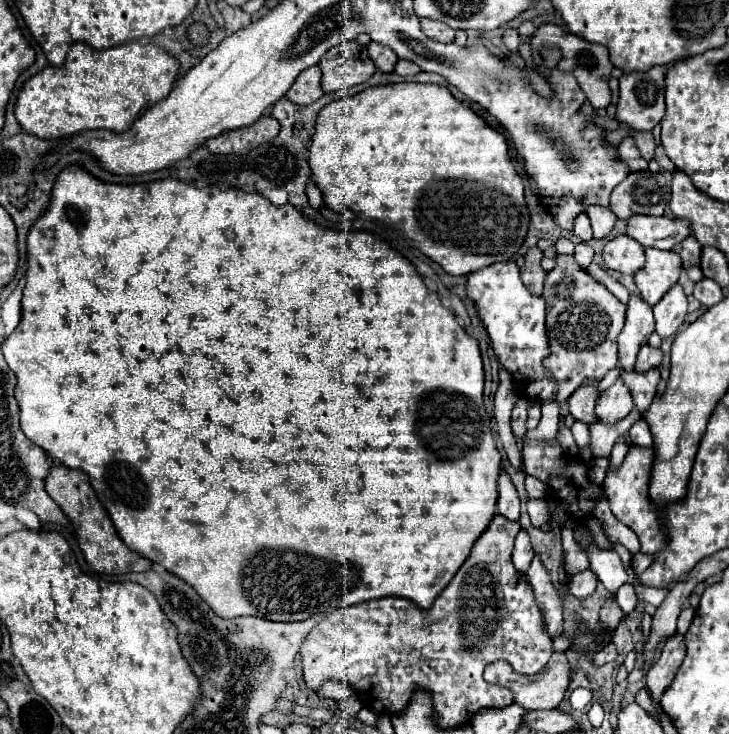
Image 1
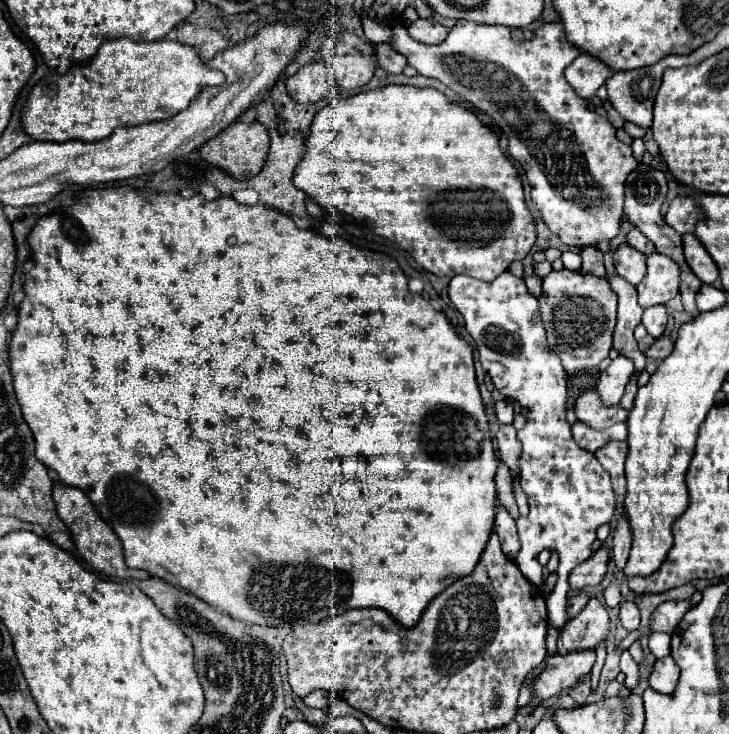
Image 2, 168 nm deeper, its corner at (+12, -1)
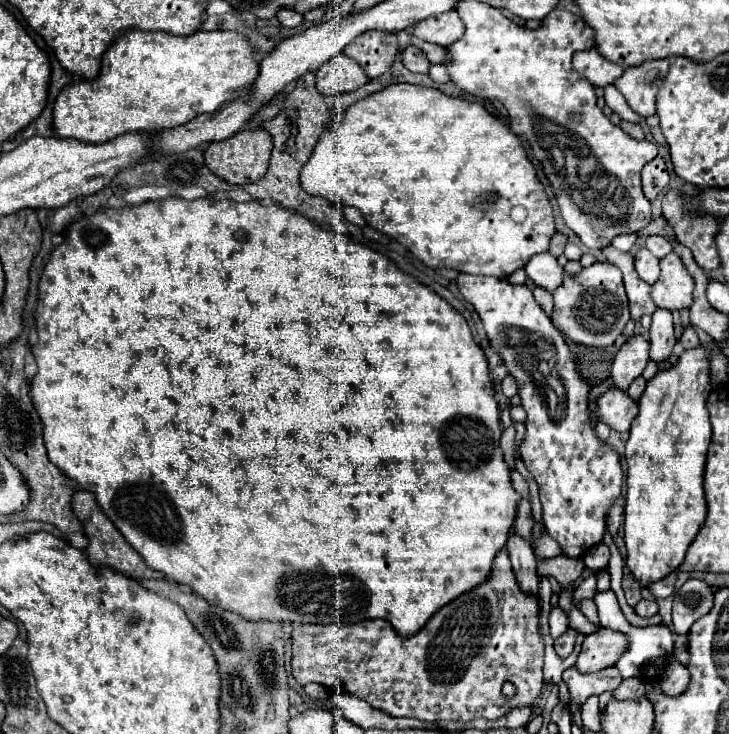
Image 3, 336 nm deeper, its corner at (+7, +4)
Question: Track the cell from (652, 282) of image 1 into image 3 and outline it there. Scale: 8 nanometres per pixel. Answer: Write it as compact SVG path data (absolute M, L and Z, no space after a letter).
M675 253L665 255L661 261L661 275L651 285L651 299L657 307L679 311L683 307L689 307L693 301L693 279L683 267L681 259Z

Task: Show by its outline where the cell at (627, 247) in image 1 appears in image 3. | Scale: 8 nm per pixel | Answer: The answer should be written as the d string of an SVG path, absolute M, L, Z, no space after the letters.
M641 247L635 253L635 269L643 281L653 283L659 277L659 259L653 257L645 247Z

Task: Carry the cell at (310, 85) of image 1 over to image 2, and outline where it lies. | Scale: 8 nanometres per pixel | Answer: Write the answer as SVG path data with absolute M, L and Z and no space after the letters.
M324 62L306 64L286 80L286 86L296 102L318 102L328 94L340 92L336 78L332 78L332 72L324 66Z

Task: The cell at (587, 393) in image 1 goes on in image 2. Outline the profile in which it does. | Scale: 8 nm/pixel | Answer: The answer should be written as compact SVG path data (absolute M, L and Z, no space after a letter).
M586 390L576 400L576 416L594 430L606 430L616 422L626 422L628 412L622 406L604 406L596 390Z

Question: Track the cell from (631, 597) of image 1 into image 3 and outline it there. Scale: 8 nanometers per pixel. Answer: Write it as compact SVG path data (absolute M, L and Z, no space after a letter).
M639 601L635 605L635 613L641 615L641 617L653 617L657 613L657 603L655 601Z

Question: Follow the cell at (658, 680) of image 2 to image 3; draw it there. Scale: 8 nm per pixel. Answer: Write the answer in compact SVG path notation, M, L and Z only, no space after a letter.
M673 659L661 677L661 689L667 695L681 695L687 689L687 683L689 683L687 667L681 665L677 659Z

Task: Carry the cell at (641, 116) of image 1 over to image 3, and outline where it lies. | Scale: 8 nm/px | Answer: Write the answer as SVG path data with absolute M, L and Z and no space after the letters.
M669 59L665 61L645 61L645 65L629 67L613 83L621 95L627 99L629 107L641 117L655 115L657 91L669 73Z

